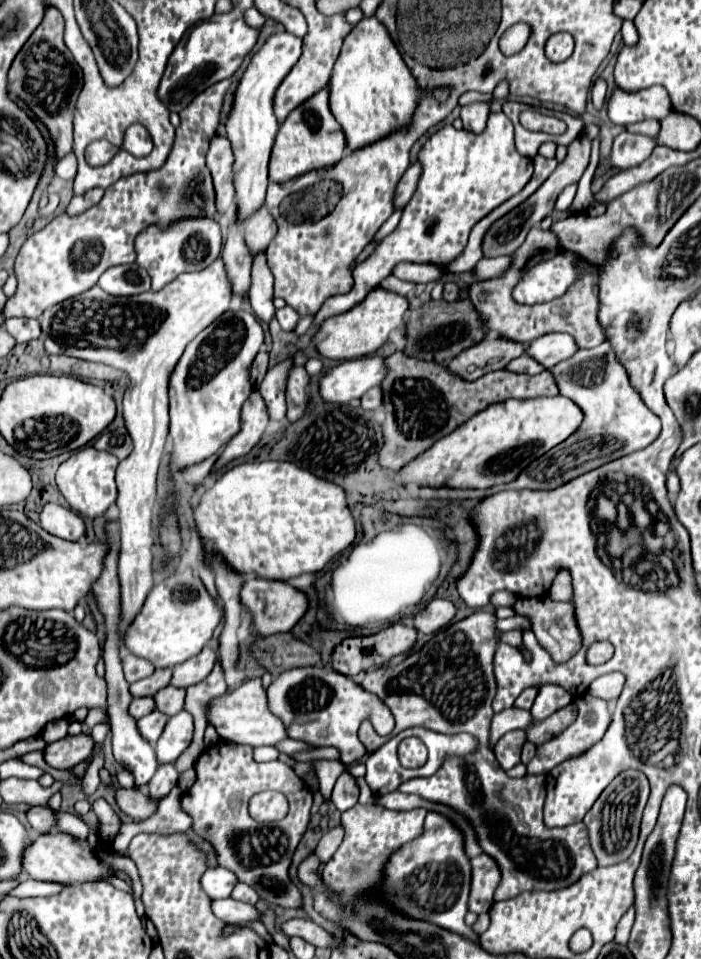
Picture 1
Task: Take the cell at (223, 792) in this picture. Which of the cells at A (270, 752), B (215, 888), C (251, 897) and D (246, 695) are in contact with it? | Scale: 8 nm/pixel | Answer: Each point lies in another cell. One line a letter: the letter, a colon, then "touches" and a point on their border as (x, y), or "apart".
A: touches (260, 762)
B: touches (230, 870)
C: touches (250, 886)
D: touches (237, 743)

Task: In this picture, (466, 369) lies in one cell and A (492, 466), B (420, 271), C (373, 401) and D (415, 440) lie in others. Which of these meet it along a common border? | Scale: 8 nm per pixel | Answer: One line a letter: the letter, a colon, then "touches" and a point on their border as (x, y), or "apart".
A: apart
B: apart
C: apart
D: touches (471, 380)

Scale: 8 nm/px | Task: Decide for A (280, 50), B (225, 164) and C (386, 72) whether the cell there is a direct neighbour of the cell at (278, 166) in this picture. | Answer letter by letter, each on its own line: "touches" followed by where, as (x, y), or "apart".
A: touches (271, 152)
B: apart
C: touches (335, 118)

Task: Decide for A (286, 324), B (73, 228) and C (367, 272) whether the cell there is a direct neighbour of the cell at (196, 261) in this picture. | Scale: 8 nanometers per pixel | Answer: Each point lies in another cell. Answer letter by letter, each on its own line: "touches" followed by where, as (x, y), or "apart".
A: apart
B: touches (165, 225)
C: apart

